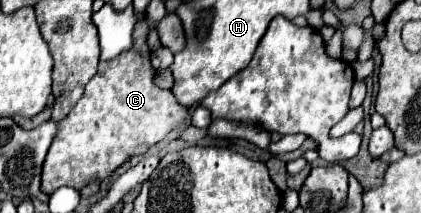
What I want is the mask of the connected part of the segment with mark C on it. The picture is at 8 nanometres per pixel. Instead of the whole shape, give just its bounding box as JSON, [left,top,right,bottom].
[42,22,190,194]

